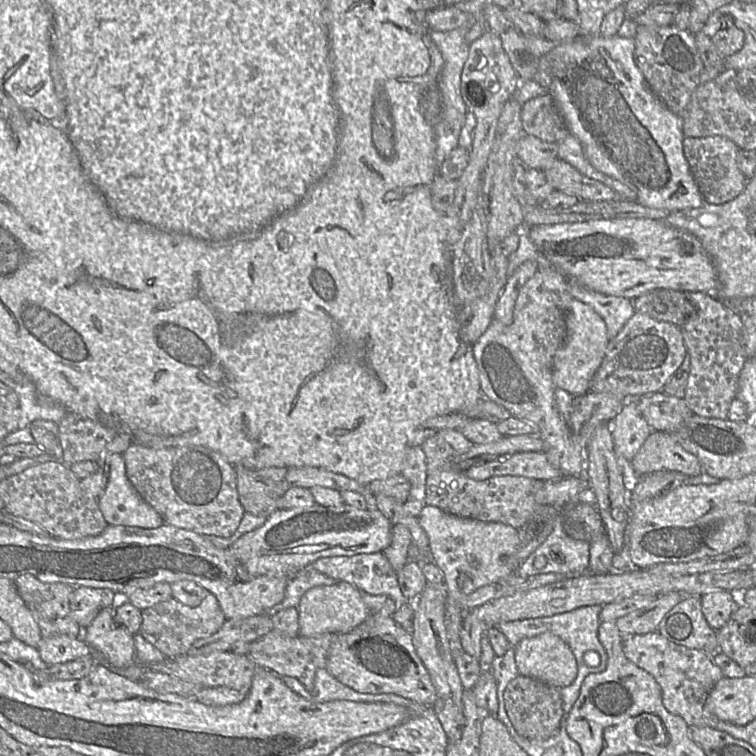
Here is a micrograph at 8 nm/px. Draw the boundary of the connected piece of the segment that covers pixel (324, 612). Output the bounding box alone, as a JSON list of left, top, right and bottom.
[297,581,370,637]

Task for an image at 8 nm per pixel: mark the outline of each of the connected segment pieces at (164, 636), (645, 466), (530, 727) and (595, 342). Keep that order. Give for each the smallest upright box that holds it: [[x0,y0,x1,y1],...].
[[139,593,227,658],[630,430,702,477],[504,675,566,740],[552,298,610,397]]

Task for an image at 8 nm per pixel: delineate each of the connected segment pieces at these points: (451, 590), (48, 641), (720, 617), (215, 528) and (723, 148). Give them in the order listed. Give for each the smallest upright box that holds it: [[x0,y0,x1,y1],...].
[[418,505,520,664],[39,634,92,666],[700,591,738,631],[122,442,245,538],[683,136,747,204]]

